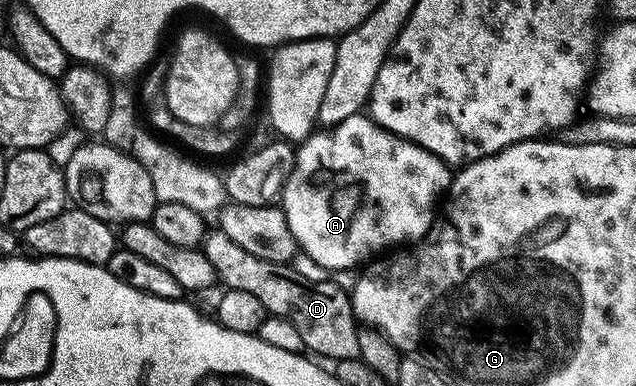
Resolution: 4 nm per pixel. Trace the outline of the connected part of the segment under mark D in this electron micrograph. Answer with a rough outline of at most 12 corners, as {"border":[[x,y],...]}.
{"border":[[237,247],[201,248],[227,289],[289,319],[316,358],[359,357],[351,295]]}

